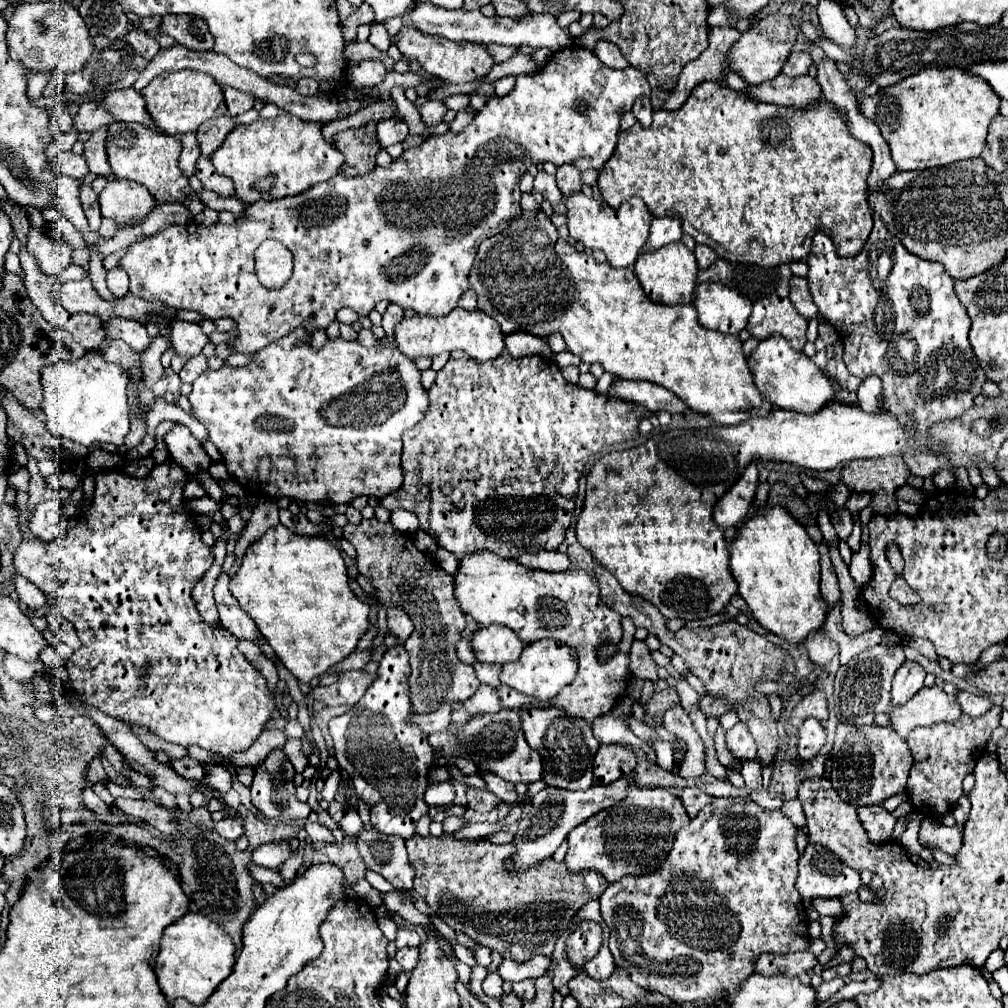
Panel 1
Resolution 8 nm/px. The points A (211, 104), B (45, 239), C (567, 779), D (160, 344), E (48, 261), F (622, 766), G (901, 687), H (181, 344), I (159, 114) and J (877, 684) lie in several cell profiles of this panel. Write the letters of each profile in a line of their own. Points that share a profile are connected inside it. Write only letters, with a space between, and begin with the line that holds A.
A I
B E
C
D
F
G
H
J

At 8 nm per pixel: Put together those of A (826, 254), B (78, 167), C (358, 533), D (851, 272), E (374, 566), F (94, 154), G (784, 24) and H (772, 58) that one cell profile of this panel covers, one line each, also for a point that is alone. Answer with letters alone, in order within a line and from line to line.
A D
B
C E
F
G H

